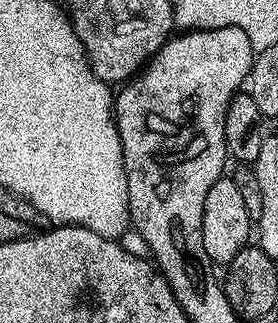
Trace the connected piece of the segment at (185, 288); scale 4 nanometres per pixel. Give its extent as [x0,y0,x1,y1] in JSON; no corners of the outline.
[113,27,257,305]

